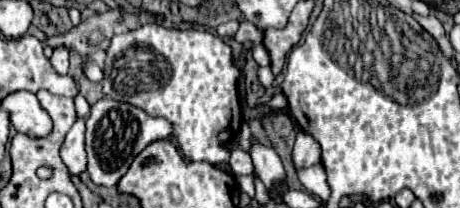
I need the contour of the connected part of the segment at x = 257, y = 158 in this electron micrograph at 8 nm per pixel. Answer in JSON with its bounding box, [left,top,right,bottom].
[249,137,285,191]

